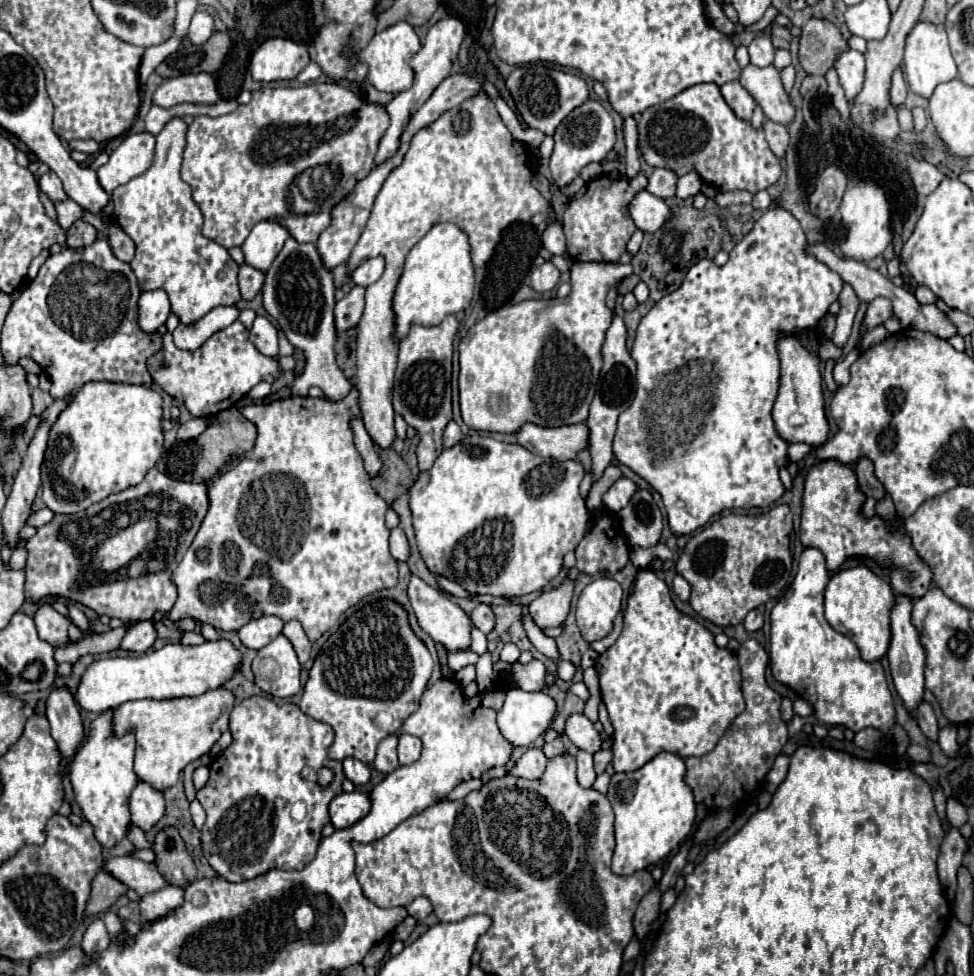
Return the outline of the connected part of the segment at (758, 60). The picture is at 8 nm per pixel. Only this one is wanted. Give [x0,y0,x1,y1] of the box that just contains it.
[749,37,775,67]

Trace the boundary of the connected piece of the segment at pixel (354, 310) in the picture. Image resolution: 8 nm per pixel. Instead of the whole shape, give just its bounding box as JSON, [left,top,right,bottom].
[335,286,365,333]

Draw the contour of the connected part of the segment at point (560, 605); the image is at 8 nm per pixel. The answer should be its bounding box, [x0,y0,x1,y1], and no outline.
[529,579,573,629]

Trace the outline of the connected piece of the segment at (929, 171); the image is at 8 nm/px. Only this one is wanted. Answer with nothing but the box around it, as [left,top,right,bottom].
[907,155,945,197]

